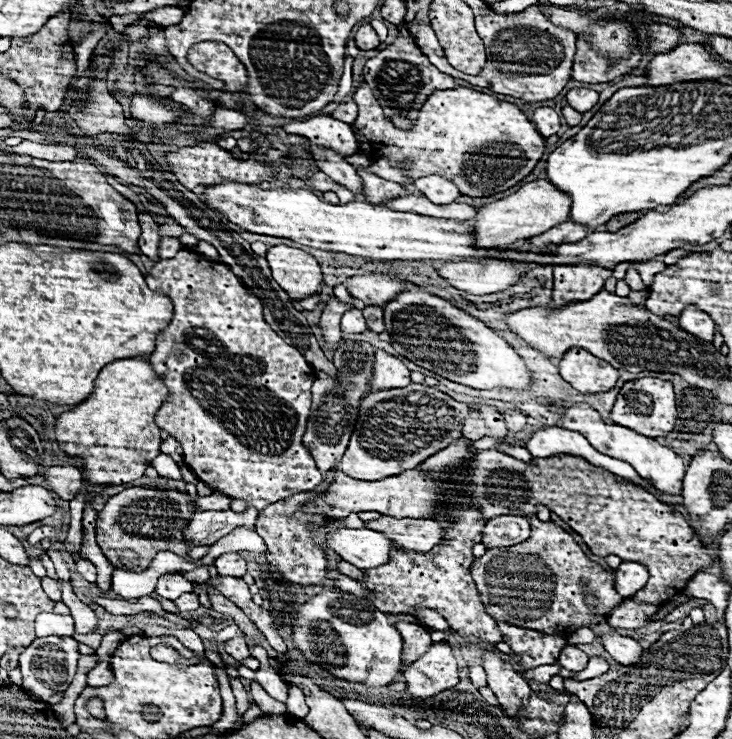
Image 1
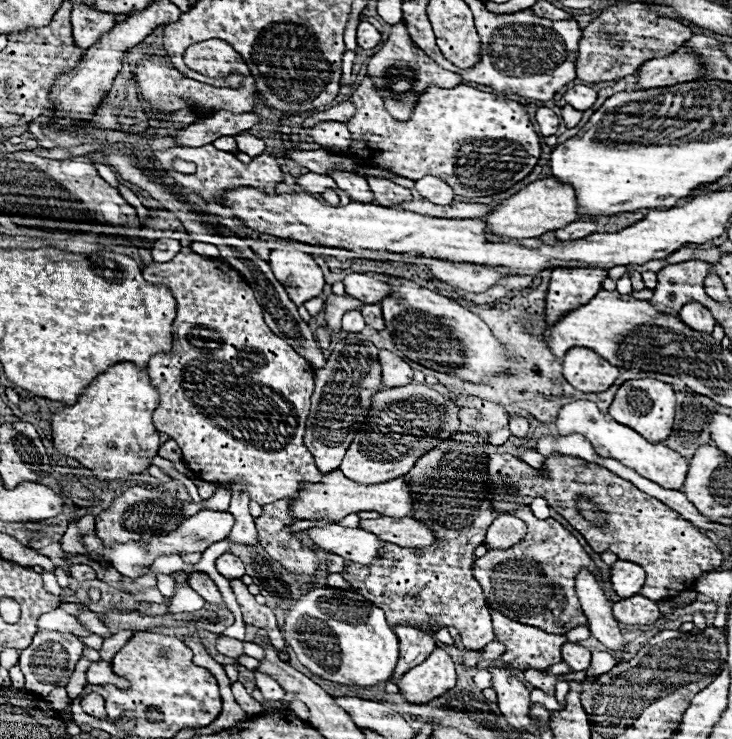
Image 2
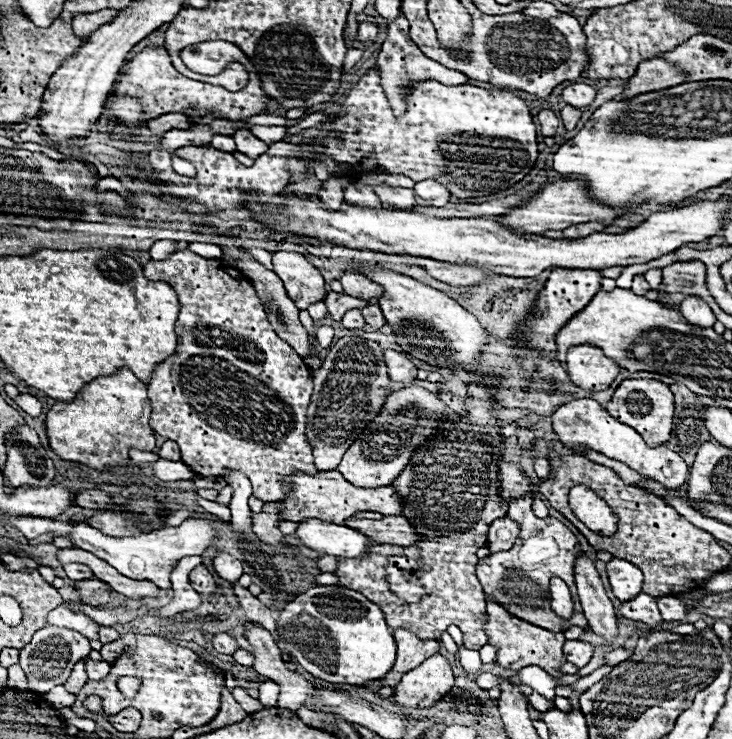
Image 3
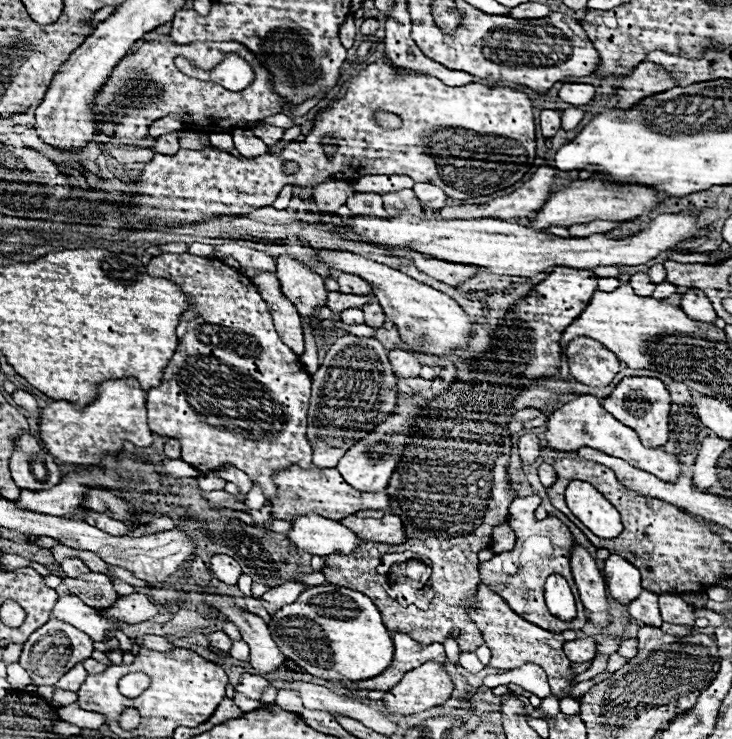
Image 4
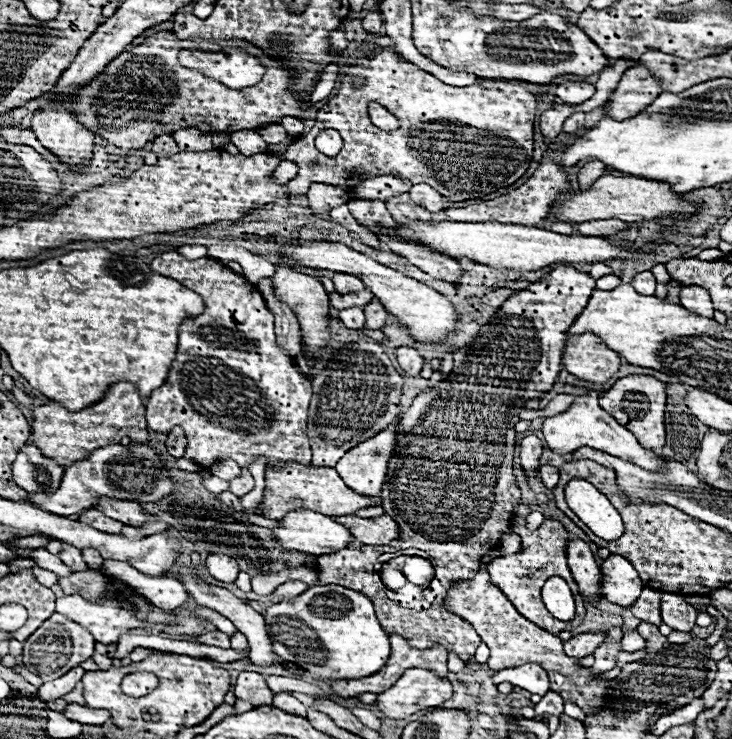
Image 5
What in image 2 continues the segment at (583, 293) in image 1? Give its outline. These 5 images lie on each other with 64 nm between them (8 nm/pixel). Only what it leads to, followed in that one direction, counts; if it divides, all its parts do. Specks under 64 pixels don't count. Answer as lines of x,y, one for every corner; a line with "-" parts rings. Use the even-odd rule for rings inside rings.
554,268
546,292
546,324
554,324
554,320
570,312
570,308
580,308
586,300
592,300
606,276
602,268

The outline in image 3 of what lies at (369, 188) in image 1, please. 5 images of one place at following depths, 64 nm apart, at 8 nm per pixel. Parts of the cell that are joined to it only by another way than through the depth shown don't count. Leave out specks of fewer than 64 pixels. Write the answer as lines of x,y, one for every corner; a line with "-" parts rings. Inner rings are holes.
376,186
374,192
380,196
384,208
406,208
412,210
416,206
416,196
410,188
388,188

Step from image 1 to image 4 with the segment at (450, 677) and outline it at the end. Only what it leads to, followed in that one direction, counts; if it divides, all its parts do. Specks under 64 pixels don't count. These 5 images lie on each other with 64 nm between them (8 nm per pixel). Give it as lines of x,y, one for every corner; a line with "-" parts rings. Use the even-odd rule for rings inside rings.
430,660
406,672
402,680
386,692
382,702
390,714
410,716
444,704
450,698
452,688
454,684
446,668

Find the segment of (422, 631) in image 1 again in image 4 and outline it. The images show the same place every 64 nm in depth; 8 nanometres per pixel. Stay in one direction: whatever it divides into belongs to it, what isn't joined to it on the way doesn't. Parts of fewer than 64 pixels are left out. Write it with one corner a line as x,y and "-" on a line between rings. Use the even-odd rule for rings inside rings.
392,632
392,642
394,642
394,660
392,660
390,668
386,668
386,672
382,672
382,676
350,682
348,688
388,692
388,688
398,684
398,680
410,668
418,668
418,664
424,664
426,660
438,660
440,664
446,662
444,646
438,642
428,644
428,646
420,646
416,640
412,640
408,634
402,634
402,632

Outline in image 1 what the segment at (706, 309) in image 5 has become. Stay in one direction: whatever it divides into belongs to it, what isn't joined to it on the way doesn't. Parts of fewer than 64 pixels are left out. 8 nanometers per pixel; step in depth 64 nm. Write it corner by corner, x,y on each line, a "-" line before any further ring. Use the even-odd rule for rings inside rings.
690,304
690,308
686,308
686,310
680,314
678,322
680,322
680,326
682,326
686,332
690,332
690,334
694,334
694,336
698,336
698,338
702,338
702,340
710,340
710,342
712,342
716,324
714,324
714,320
710,320
710,316
706,316
706,312
702,312
700,308
694,308
694,306

